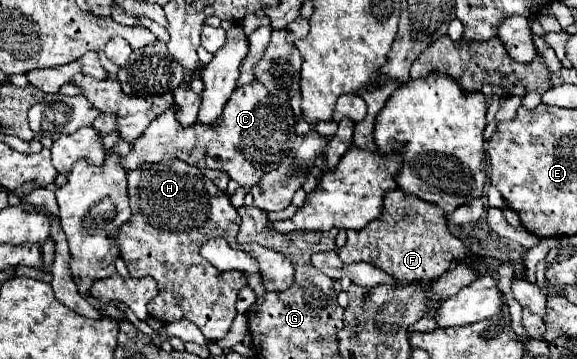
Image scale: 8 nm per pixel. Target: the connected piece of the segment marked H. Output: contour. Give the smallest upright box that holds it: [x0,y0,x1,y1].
[117,160,247,342]

